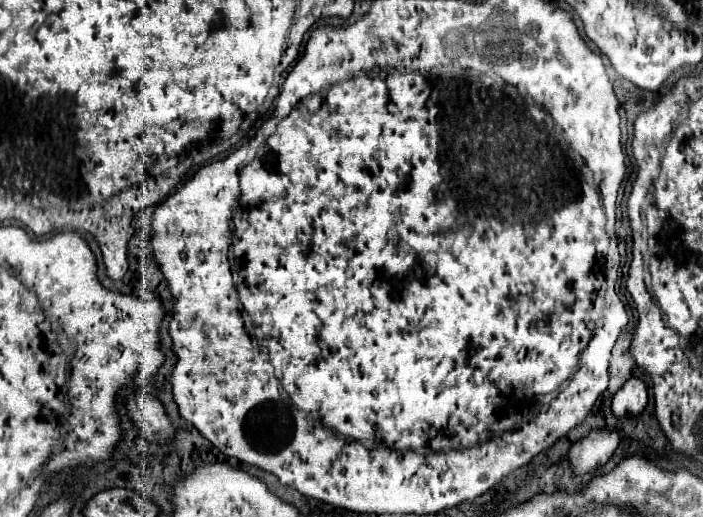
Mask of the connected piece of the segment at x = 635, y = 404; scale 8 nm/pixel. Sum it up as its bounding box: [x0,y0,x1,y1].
[612,377,648,417]

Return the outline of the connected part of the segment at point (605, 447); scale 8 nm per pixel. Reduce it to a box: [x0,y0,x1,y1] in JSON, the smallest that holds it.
[570,429,620,475]

